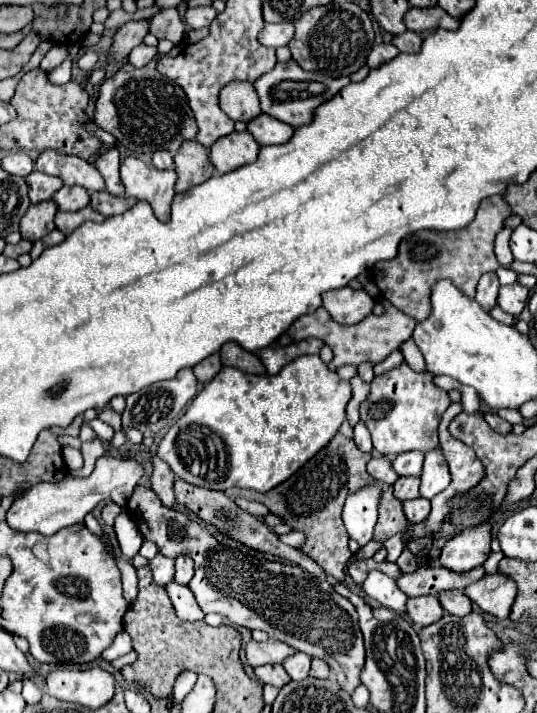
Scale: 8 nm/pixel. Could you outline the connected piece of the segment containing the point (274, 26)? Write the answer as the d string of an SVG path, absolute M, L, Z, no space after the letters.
M292 22L265 23L264 28L260 30L260 44L270 46L270 48L278 48L284 46L292 40L295 27Z

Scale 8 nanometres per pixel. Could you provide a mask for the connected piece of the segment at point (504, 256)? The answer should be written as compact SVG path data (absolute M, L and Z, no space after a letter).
M504 228L504 230L496 236L496 248L494 248L494 254L496 254L496 258L498 258L498 262L500 262L502 266L508 266L508 264L514 260L512 252L510 252L510 248L508 248L510 234L512 234L512 228Z

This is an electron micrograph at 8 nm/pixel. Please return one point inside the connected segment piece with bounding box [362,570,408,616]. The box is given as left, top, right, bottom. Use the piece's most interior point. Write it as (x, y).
(378, 586)

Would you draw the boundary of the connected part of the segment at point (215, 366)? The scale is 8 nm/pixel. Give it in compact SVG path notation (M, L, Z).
M210 354L210 356L204 358L202 362L198 362L192 370L194 370L196 378L206 384L206 382L210 382L210 380L220 372L220 368L222 368L222 364L220 364L220 354Z

